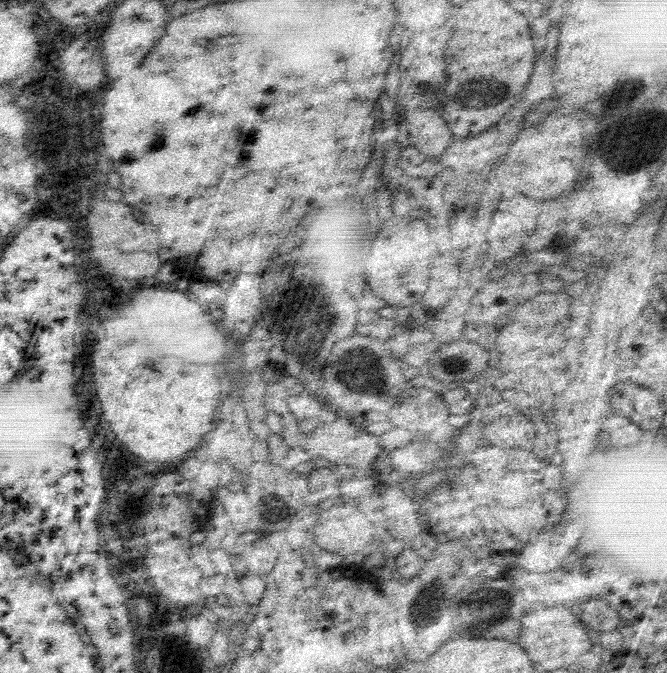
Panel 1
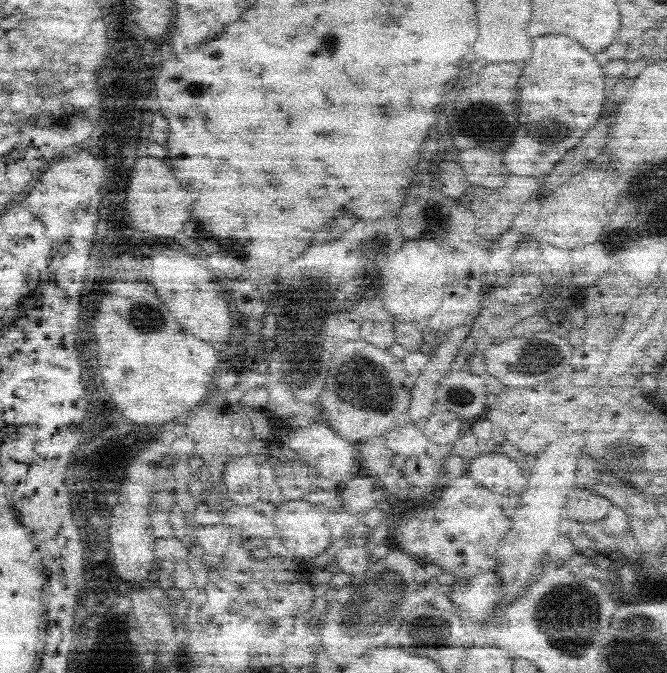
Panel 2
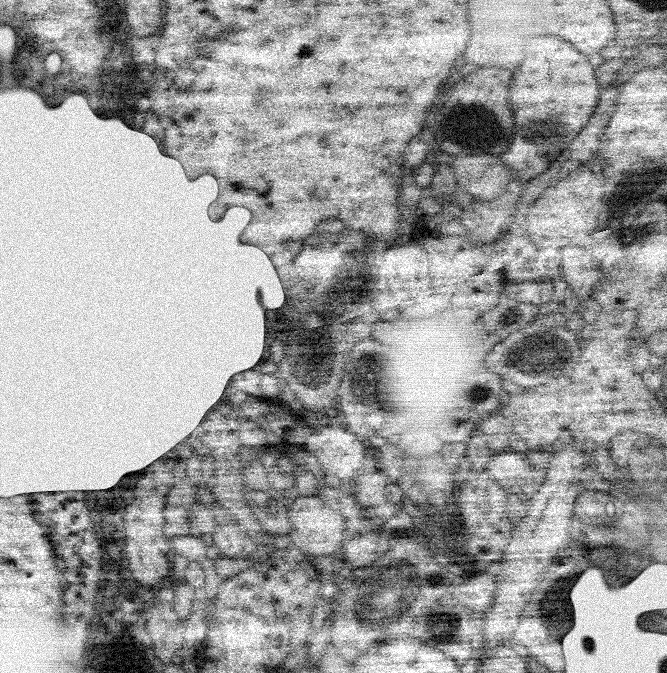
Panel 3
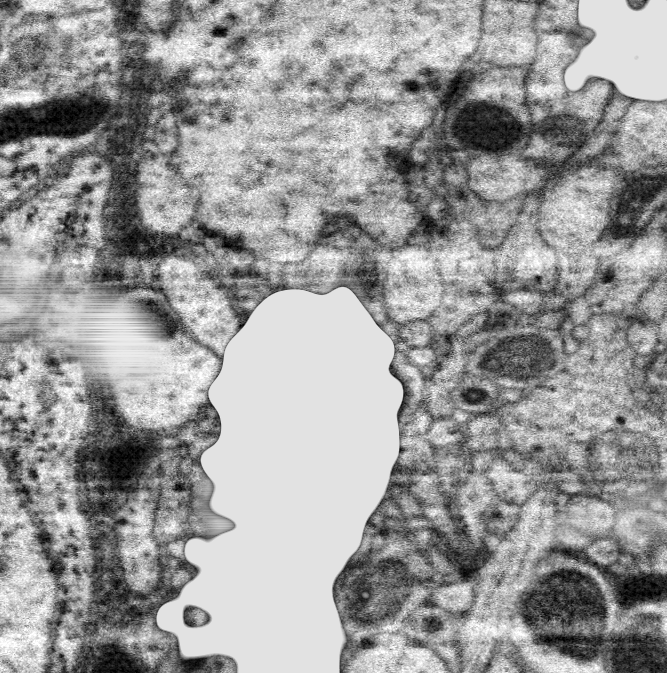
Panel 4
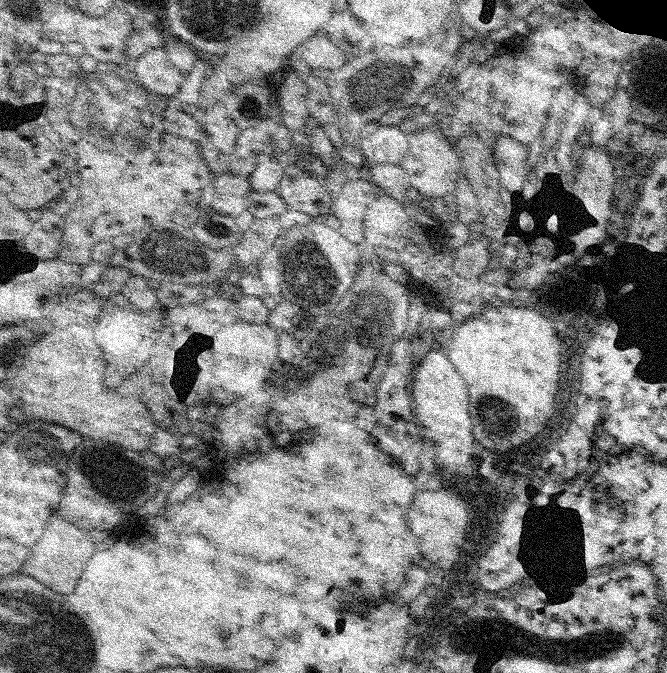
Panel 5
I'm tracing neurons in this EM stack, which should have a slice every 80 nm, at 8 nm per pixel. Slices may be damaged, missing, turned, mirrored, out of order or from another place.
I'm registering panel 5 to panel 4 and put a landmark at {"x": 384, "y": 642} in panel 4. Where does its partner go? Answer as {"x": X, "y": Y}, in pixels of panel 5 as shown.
{"x": 396, "y": 33}

